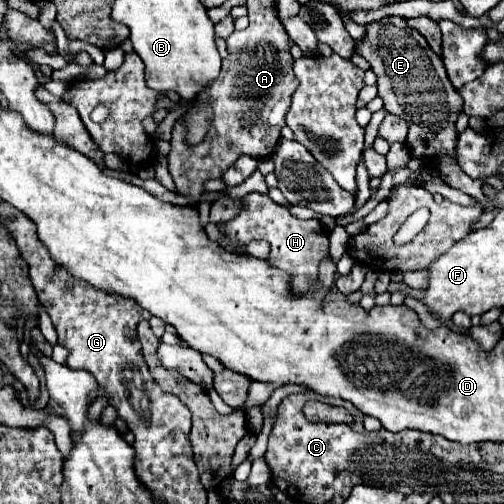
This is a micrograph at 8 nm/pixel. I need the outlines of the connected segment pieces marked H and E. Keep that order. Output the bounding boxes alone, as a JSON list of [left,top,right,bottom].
[[225,192,327,296],[355,16,463,162]]

